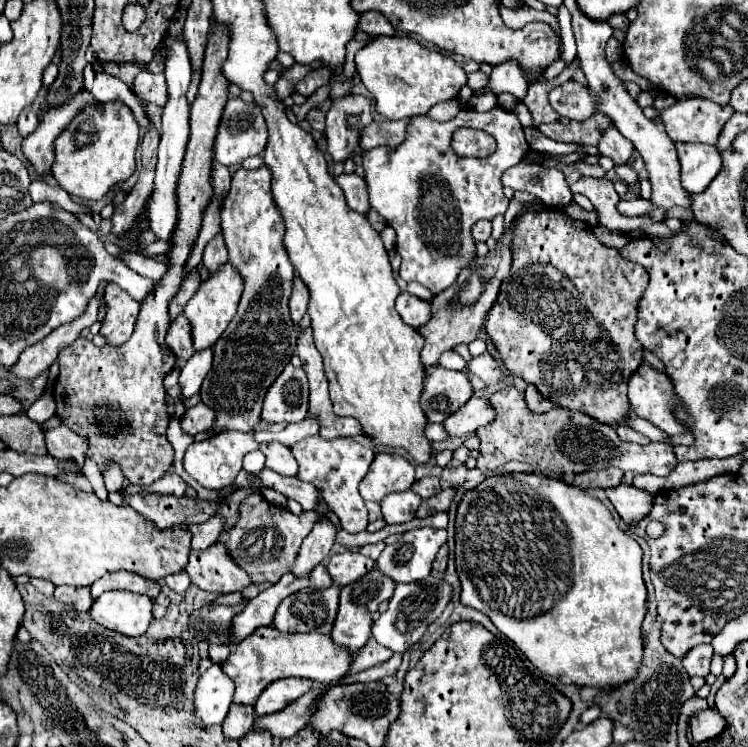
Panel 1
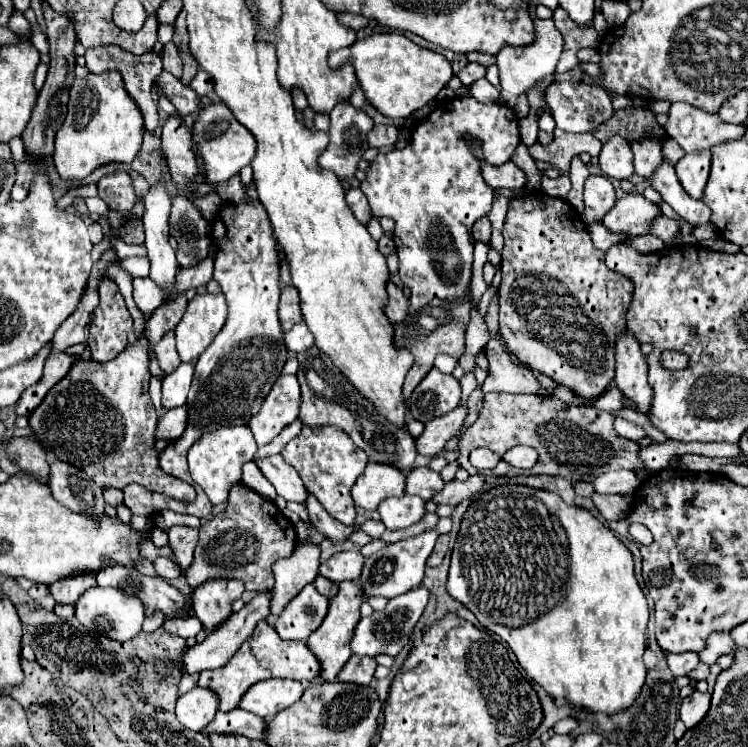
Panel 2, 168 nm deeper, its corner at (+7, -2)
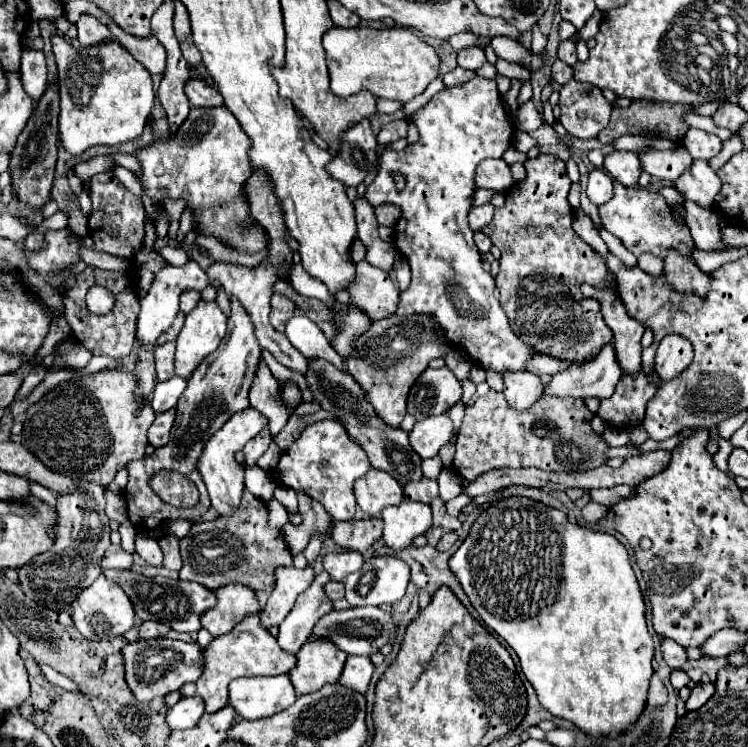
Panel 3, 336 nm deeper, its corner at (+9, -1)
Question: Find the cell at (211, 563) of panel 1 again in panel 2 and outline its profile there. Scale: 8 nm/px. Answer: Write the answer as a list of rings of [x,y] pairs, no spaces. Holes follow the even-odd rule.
[[[237,580],[205,582],[205,586],[193,590],[193,614],[207,632],[213,632],[231,616],[231,604],[239,600],[243,592],[243,582]]]

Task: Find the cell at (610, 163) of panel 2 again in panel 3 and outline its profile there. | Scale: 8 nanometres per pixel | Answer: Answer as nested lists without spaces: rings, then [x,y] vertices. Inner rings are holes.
[[[613,151],[613,153],[609,153],[603,161],[603,169],[613,179],[623,183],[625,187],[635,187],[639,175],[641,175],[641,167],[639,167],[639,159],[637,159],[635,151]]]

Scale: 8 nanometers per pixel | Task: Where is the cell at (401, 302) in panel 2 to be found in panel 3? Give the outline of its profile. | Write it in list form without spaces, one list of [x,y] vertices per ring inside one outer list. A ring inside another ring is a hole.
[[[359,261],[357,277],[351,283],[349,297],[359,309],[363,309],[373,321],[395,315],[399,303],[399,289],[391,281],[389,273],[369,265],[367,261]]]

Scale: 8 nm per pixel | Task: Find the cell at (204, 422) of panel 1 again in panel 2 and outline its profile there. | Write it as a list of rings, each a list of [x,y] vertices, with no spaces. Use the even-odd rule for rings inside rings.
[[[185,406],[167,410],[157,422],[155,438],[157,440],[177,440],[183,434],[183,430],[185,430],[185,422],[187,422]]]

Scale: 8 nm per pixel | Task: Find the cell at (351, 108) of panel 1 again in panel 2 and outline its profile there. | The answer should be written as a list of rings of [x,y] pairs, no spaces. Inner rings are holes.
[[[343,102],[341,106],[335,106],[333,114],[329,114],[329,116],[331,116],[331,128],[329,128],[331,142],[329,142],[327,150],[321,154],[319,166],[325,168],[325,170],[335,172],[341,180],[351,180],[351,178],[355,178],[357,164],[363,160],[363,154],[369,148],[367,134],[373,128],[373,120],[361,108],[355,108],[349,102]]]

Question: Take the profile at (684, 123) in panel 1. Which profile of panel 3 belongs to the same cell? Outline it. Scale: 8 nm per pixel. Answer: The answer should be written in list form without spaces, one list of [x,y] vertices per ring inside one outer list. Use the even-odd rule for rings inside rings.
[[[689,129],[681,141],[681,145],[691,153],[693,159],[709,161],[721,151],[721,139],[713,133],[701,129]]]

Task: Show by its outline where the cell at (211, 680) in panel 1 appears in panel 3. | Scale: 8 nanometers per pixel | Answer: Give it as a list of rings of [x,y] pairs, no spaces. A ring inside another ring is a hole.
[[[199,695],[181,697],[169,711],[167,723],[171,729],[193,729],[205,713],[203,699]]]

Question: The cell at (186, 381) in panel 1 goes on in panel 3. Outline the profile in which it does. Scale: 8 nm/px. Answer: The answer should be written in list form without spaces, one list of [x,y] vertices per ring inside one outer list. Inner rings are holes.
[[[171,377],[163,383],[157,383],[155,385],[155,391],[153,391],[153,399],[151,399],[151,407],[155,413],[165,413],[169,409],[173,409],[181,397],[181,393],[185,391],[187,387],[187,379],[183,377]]]

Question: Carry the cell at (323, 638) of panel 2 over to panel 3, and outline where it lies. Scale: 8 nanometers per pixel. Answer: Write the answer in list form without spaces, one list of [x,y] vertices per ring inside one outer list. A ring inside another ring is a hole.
[[[307,641],[297,653],[297,665],[289,677],[297,695],[313,693],[327,683],[337,683],[347,653],[335,649],[329,641]]]

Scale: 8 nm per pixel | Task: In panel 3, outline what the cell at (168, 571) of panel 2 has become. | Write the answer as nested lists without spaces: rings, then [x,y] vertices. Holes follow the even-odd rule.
[[[139,533],[135,539],[135,553],[139,553],[141,559],[145,559],[149,565],[163,567],[163,551],[159,549],[157,539]]]

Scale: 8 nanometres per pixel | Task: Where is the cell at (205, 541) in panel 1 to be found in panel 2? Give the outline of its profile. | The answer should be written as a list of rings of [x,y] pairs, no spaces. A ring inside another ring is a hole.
[[[171,526],[169,528],[169,548],[181,570],[189,568],[193,562],[193,550],[197,546],[197,528],[189,526]]]

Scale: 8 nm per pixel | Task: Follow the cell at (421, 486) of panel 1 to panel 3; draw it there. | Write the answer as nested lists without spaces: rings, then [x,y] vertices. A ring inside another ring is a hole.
[[[421,477],[419,481],[407,483],[403,489],[405,489],[405,499],[421,501],[421,503],[431,503],[437,497],[437,479]]]

